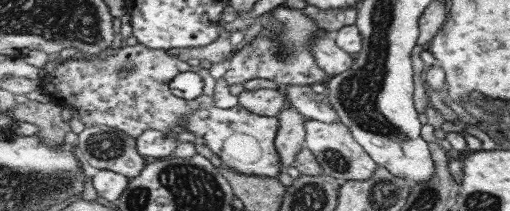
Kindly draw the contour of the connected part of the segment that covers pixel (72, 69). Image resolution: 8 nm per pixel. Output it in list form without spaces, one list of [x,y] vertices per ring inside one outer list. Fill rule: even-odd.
[[[136,43],[133,46],[123,44],[119,49],[104,52],[99,56],[80,57],[64,59],[60,61],[51,72],[46,73],[42,77],[39,89],[50,98],[50,101],[58,106],[70,108],[72,115],[76,114],[78,120],[84,126],[107,126],[115,131],[121,131],[129,138],[138,139],[138,135],[146,130],[158,130],[163,134],[170,135],[172,139],[176,140],[179,132],[184,129],[180,128],[182,120],[192,112],[200,108],[214,107],[214,100],[212,99],[212,92],[214,92],[214,84],[216,81],[208,69],[197,66],[189,66],[186,61],[178,60],[175,57],[169,56],[166,51],[162,49],[150,50],[146,46]],[[127,68],[129,73],[120,78],[117,75],[117,70]],[[194,71],[200,78],[202,78],[202,92],[200,96],[196,96],[192,100],[184,100],[174,96],[169,89],[168,83],[176,74],[181,72]]]

